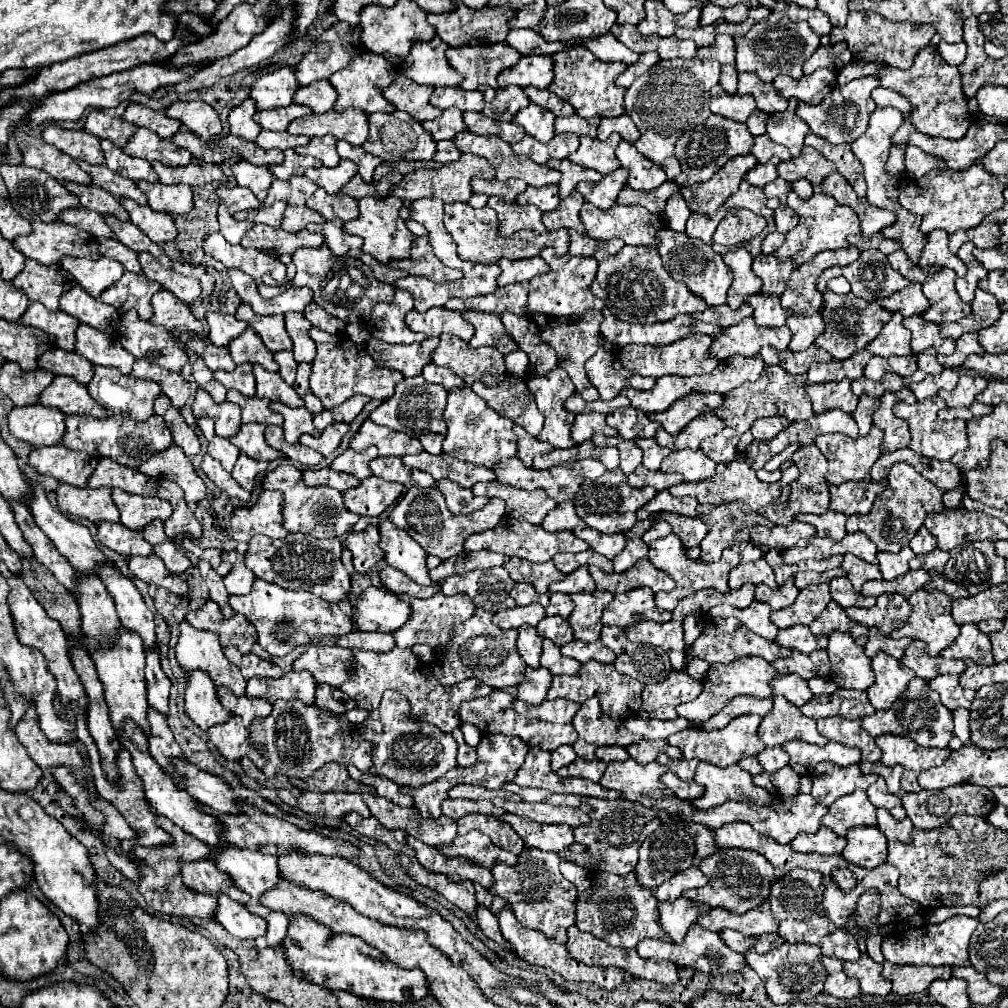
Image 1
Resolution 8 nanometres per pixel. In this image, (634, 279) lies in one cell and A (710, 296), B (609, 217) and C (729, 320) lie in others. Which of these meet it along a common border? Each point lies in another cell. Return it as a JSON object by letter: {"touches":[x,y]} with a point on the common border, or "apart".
{"A":{"touches":[678,280]},"B":{"touches":[640,244]},"C":{"touches":[700,311]}}

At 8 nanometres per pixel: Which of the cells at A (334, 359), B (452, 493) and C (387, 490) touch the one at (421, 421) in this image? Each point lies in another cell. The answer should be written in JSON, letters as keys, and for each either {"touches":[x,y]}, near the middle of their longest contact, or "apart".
{"A":{"touches":[394,390]},"B":"apart","C":"apart"}

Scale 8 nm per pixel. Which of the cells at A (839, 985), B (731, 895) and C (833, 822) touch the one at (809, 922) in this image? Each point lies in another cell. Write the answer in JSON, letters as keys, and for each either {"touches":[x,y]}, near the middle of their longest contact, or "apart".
{"A":{"touches":[832,957]},"B":{"touches":[769,889]},"C":"apart"}

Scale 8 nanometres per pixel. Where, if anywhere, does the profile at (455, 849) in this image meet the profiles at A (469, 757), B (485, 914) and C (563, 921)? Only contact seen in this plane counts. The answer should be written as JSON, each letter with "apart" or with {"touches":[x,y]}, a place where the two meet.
{"A":"apart","B":"apart","C":{"touches":[504,862]}}

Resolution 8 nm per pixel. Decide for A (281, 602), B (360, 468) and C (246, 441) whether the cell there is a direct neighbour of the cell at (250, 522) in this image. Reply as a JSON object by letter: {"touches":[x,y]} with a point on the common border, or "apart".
{"A":"apart","B":"apart","C":"apart"}

